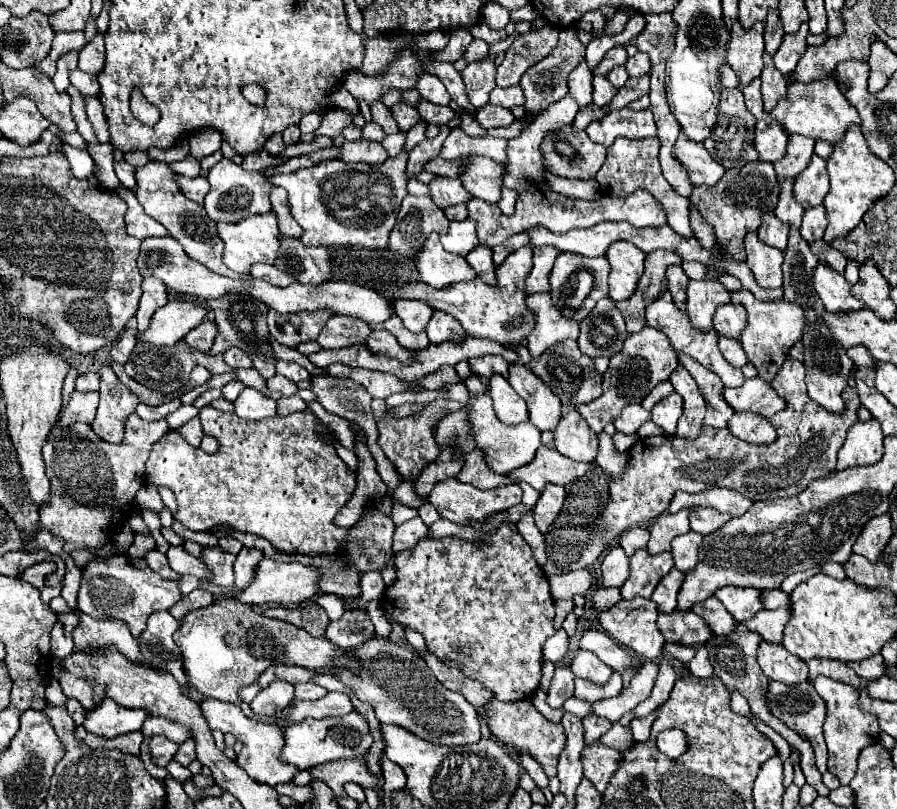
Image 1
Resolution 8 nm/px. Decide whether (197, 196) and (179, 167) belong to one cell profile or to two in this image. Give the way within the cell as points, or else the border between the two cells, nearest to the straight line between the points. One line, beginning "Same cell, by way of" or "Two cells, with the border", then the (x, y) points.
Two cells, with the border (177, 175), (189, 176), (190, 178), (197, 178), (198, 176), (204, 174)

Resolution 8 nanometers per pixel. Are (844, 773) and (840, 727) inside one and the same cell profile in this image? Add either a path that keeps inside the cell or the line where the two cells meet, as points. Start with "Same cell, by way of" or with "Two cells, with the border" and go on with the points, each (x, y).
Same cell, by way of (847, 751)

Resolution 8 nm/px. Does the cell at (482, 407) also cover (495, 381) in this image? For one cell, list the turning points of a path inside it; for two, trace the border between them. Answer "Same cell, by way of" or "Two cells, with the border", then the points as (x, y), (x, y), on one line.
Two cells, with the border (488, 392), (491, 396), (491, 399), (493, 400), (493, 407), (496, 411), (496, 416), (498, 416), (498, 418), (504, 424), (518, 425), (529, 421)

